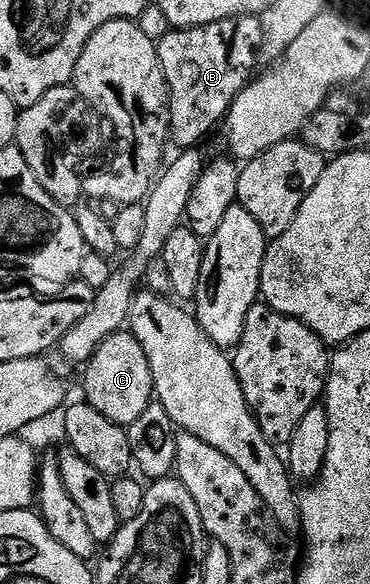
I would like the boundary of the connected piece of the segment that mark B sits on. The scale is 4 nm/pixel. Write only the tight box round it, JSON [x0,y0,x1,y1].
[157,16,262,150]

